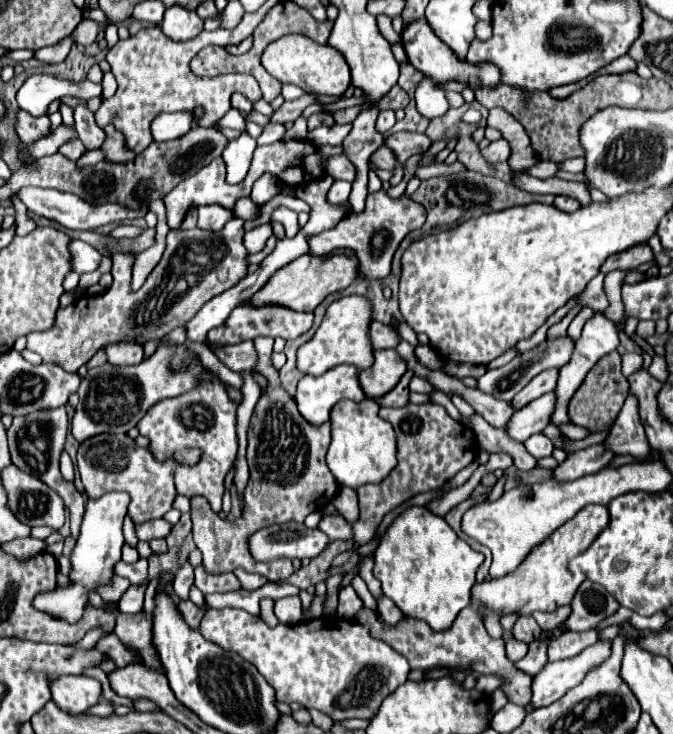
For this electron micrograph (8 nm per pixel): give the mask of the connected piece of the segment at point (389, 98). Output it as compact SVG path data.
M393 86L393 90L379 100L379 110L385 110L385 108L399 110L399 108L405 108L407 104L409 104L407 92L401 86Z

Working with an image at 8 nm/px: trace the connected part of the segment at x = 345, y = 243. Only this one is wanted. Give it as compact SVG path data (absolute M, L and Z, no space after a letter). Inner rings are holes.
M379 190L379 192L367 196L365 212L361 212L361 214L351 212L335 228L325 230L317 236L309 236L307 238L309 254L311 256L329 256L333 250L353 250L357 256L357 262L359 262L357 272L361 278L385 280L391 274L391 260L393 260L393 254L399 248L401 240L409 232L421 228L423 222L425 222L425 208L421 208L419 204L413 204L413 200L407 196L393 200L385 194L385 190Z

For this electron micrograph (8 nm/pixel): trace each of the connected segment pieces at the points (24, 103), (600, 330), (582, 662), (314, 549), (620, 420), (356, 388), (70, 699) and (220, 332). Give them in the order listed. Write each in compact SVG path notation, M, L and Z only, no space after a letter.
M33 74L19 88L17 102L19 102L19 108L23 108L31 116L45 116L49 104L65 96L73 96L87 102L95 96L101 96L101 86L89 80L73 82L51 74Z
M595 314L595 316L585 324L583 334L581 334L581 338L577 340L575 352L573 352L573 356L571 356L569 364L565 364L565 366L561 368L559 378L557 378L557 386L553 388L553 394L555 394L555 410L553 410L553 414L551 414L551 424L555 424L555 426L571 424L569 414L567 414L569 400L573 398L573 394L577 392L577 388L583 384L585 376L587 376L587 374L589 374L589 370L597 364L597 360L599 360L599 358L603 358L605 354L609 354L609 352L613 352L613 350L617 350L617 346L619 346L619 344L621 344L621 342L619 342L619 332L617 332L615 324L613 324L611 320L607 320L605 316Z
M595 642L579 656L547 664L539 674L533 676L529 704L537 710L565 696L565 692L569 692L585 678L585 672L589 672L593 664L601 664L601 660L609 656L609 644L611 642Z
M287 522L273 524L255 532L249 540L253 556L261 562L269 562L281 556L287 558L315 558L329 544L329 538L319 528L307 528L305 524Z
M633 396L625 400L621 414L617 416L615 424L611 426L611 434L605 440L607 448L613 448L615 454L633 456L635 460L649 460L651 446L647 442L645 430L637 416L637 404L633 404Z
M343 364L343 366L335 366L331 368L329 372L321 374L321 376L303 376L299 380L299 386L297 386L297 406L299 406L299 412L313 424L323 424L329 420L329 412L331 408L339 402L339 400L355 400L355 402L361 402L365 398L363 390L361 390L361 384L359 384L359 368L355 366L349 366L349 364Z
M63 676L53 682L53 702L69 714L85 714L101 698L101 682L89 676Z
M237 306L225 324L213 328L207 336L209 342L217 344L239 344L243 340L253 340L255 336L271 336L271 338L283 338L283 340L293 340L305 334L313 324L313 314L311 312L289 312L287 308L241 308Z

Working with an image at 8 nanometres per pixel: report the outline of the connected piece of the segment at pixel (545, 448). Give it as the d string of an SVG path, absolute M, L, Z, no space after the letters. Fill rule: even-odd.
M533 434L533 436L525 442L525 448L527 448L529 454L533 454L535 458L545 458L545 456L551 456L551 452L553 452L551 440L545 438L543 434Z

